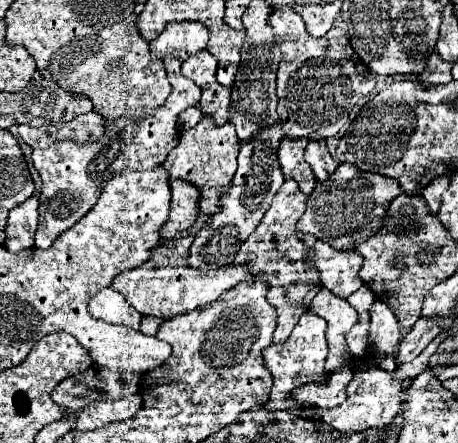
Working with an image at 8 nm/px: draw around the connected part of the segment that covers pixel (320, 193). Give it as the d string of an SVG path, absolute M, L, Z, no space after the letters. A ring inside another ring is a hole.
M340 163L338 169L326 181L318 181L314 191L308 195L306 211L296 223L296 231L310 233L338 251L350 251L384 227L382 217L386 215L388 205L400 193L402 189L396 179L384 177L380 173L360 171L354 165Z

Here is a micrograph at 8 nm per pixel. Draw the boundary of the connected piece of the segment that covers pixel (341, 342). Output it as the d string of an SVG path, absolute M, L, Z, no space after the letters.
M320 289L320 293L312 299L310 311L314 311L318 317L326 319L326 323L328 323L328 329L326 329L326 339L330 345L328 359L326 359L328 373L332 373L334 369L338 369L342 365L350 365L352 361L354 361L354 365L364 361L364 359L356 359L348 353L346 333L350 331L350 327L356 323L358 317L346 299L340 299L334 293L328 293L328 289Z

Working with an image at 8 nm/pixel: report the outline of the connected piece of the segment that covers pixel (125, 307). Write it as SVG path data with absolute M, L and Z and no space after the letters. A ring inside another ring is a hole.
M106 287L98 295L92 297L92 301L88 305L88 313L100 321L124 325L130 329L138 329L140 319L142 319L142 315L136 309L132 309L132 305L126 301L126 297L120 295L118 291L114 291L112 287Z

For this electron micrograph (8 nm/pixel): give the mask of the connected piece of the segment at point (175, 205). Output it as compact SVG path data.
M174 179L170 183L170 189L172 189L172 207L170 217L162 229L162 239L176 239L182 231L188 231L200 215L198 207L200 193L194 189L192 183Z

